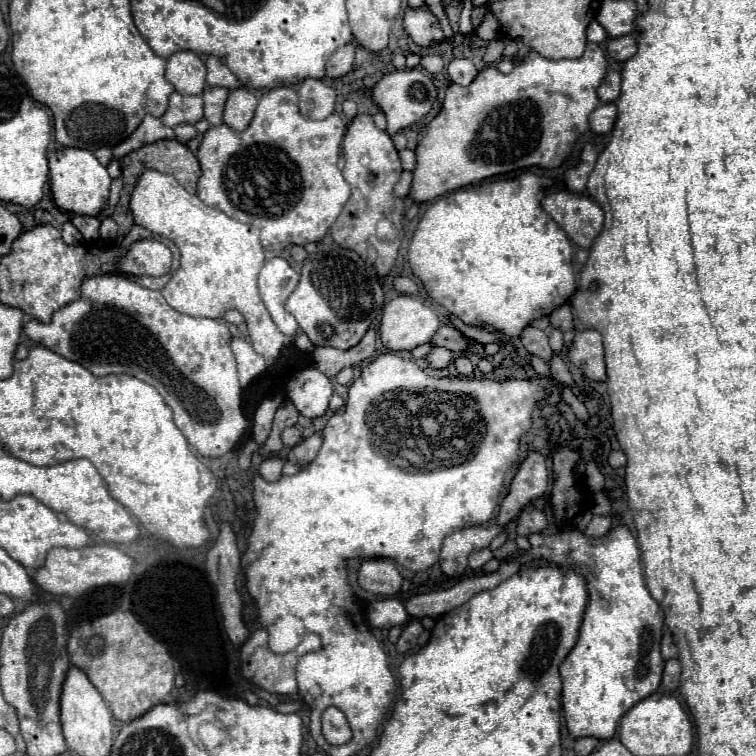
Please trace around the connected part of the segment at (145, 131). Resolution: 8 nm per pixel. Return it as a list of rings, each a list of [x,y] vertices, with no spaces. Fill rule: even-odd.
[[[146,115],[142,119],[140,127],[128,139],[124,139],[120,145],[116,145],[112,149],[112,161],[108,163],[108,173],[112,179],[120,177],[120,173],[122,173],[120,159],[126,153],[130,153],[134,149],[140,149],[146,143],[156,143],[160,139],[174,139],[174,131],[170,127],[166,127],[160,119],[156,119],[152,115]]]

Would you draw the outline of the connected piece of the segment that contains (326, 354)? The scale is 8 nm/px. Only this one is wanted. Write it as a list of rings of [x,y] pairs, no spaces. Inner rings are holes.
[[[370,327],[362,341],[348,351],[334,351],[334,347],[316,347],[312,351],[314,367],[324,371],[324,375],[334,377],[340,369],[344,367],[354,367],[364,359],[370,359],[374,355],[374,345],[376,345],[376,331]]]

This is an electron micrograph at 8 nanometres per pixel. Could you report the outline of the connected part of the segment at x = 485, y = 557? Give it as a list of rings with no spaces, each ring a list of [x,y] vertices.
[[[482,549],[482,551],[474,551],[474,553],[468,557],[468,561],[470,561],[470,567],[472,567],[474,571],[480,571],[480,569],[484,567],[484,563],[490,561],[492,557],[494,557],[494,555],[492,555],[490,549]]]

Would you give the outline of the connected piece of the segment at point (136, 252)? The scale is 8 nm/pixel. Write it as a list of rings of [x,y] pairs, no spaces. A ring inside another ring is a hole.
[[[144,239],[144,241],[134,243],[128,255],[118,261],[118,271],[164,275],[170,271],[170,265],[172,265],[170,249],[156,239]]]

